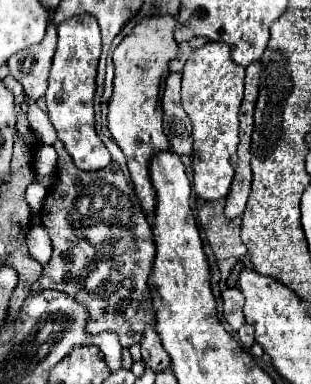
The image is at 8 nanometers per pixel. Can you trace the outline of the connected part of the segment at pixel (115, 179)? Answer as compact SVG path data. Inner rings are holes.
M59 139L55 141L53 147L59 153L57 173L55 173L57 185L47 189L45 205L41 211L43 227L47 227L47 233L53 243L53 255L49 263L43 265L43 275L35 281L33 291L57 289L71 295L77 303L85 305L89 313L89 323L87 323L89 335L97 335L101 331L113 331L119 335L123 347L131 347L141 341L141 335L147 325L155 325L155 311L147 283L155 259L151 225L147 223L147 217L141 209L141 203L133 187L127 183L115 161L111 161L109 167L95 173L81 171L75 167L71 155L65 151Z

